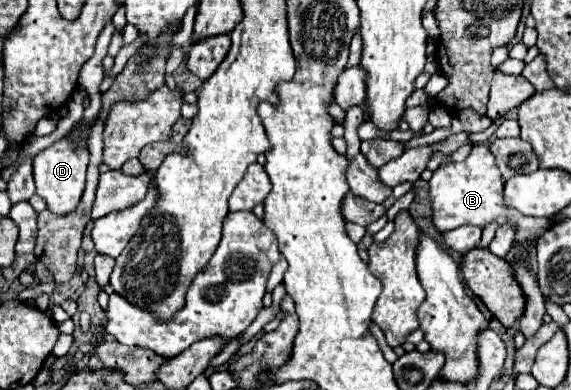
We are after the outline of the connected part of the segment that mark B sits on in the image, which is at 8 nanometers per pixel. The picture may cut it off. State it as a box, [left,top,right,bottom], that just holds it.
[428,144,550,242]

